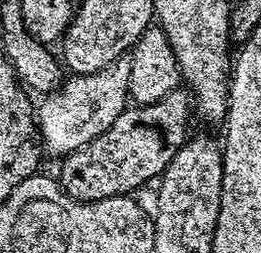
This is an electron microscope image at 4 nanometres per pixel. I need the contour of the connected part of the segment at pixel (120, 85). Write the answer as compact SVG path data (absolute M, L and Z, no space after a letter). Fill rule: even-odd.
M130 57L113 60L105 68L90 76L71 76L58 90L46 95L37 106L37 125L44 151L48 155L66 156L82 150L95 138L110 128L113 120L129 106Z

